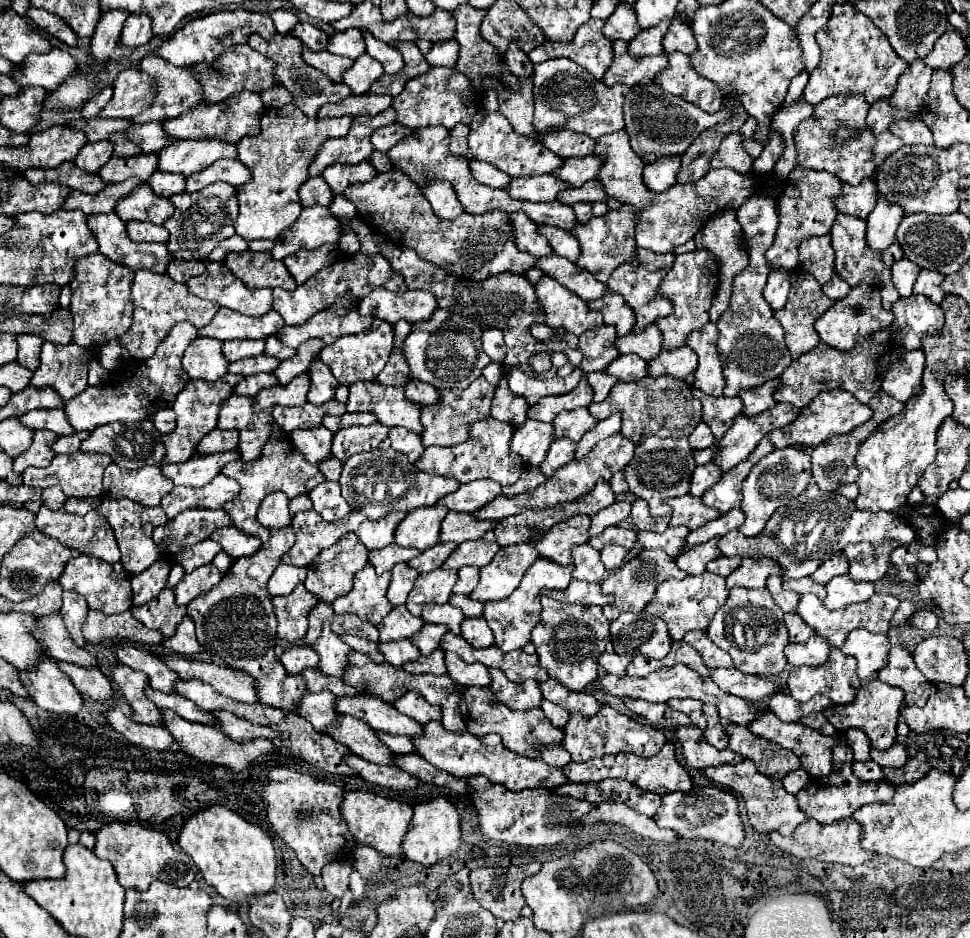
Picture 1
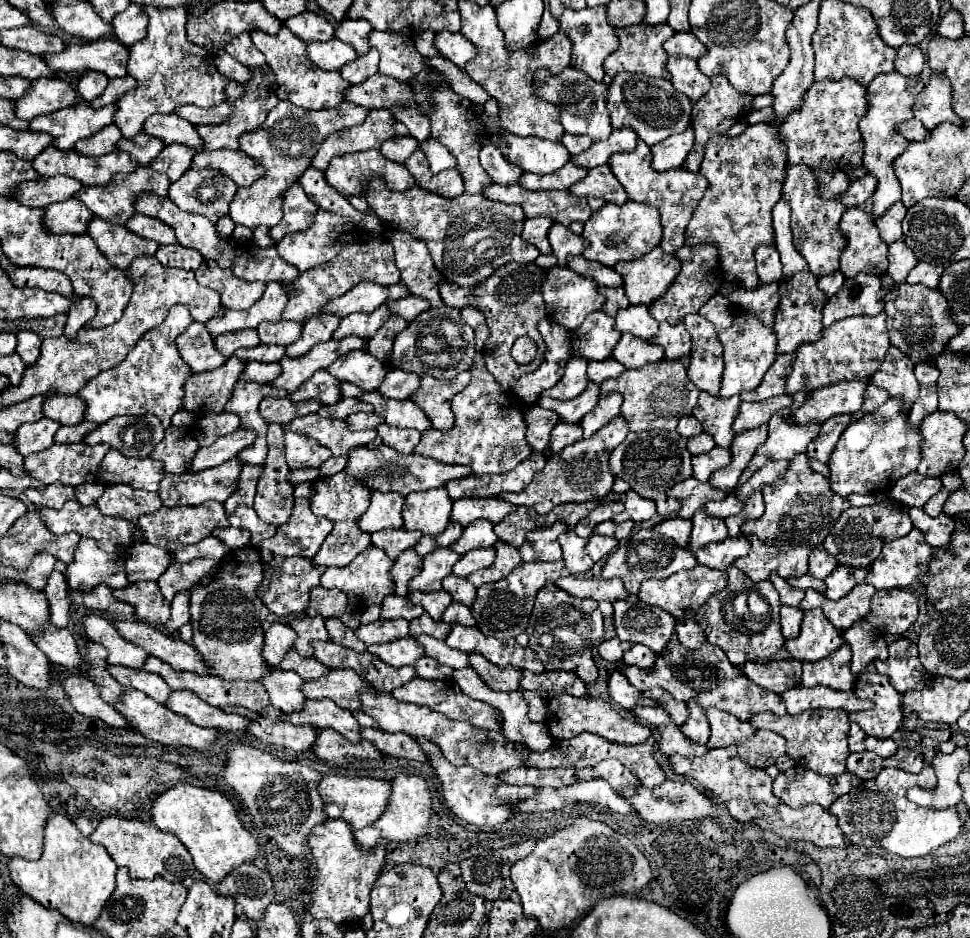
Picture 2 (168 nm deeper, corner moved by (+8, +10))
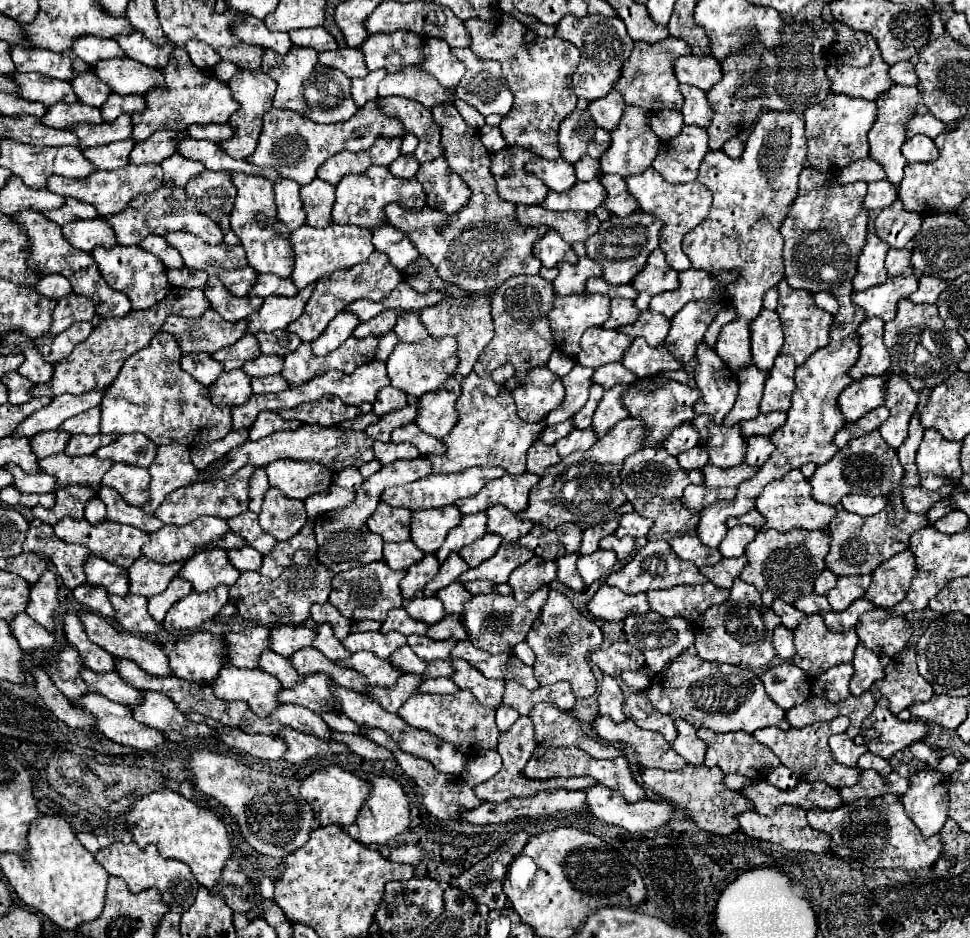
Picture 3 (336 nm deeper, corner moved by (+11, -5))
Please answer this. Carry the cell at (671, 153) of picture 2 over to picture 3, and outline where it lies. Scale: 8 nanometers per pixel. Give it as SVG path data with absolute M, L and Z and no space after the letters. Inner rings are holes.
M683 126L681 136L661 144L653 168L671 184L693 182L707 150L707 132L699 126Z

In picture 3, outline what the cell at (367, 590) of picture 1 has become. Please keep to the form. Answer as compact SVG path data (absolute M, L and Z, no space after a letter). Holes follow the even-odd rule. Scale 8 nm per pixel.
M377 560L373 564L357 566L349 572L341 572L333 578L331 582L331 594L329 594L329 604L333 604L345 618L359 622L365 618L371 620L385 620L387 612L393 608L401 608L401 590L399 590L399 580L405 576L405 572L395 572L391 570L383 560Z

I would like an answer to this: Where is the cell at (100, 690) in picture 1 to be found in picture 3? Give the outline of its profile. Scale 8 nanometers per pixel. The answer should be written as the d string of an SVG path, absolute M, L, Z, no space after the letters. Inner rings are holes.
M27 614L25 616L17 616L17 620L13 620L13 624L11 624L11 630L13 630L13 634L19 640L19 646L23 650L27 650L27 652L41 650L45 654L53 652L55 636L51 632L47 632L45 628L41 628Z

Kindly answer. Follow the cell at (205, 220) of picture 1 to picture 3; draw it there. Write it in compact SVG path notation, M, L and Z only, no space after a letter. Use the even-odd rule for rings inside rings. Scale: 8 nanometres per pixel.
M205 170L189 180L189 184L185 186L185 194L195 196L197 210L219 224L225 216L229 216L235 204L237 190L231 184L229 172Z

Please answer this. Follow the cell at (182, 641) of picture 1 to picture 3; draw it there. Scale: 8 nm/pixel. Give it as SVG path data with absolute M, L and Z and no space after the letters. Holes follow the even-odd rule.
M219 584L211 592L195 592L173 604L173 608L167 612L163 620L163 628L171 634L175 630L191 630L199 628L203 622L213 618L221 612L221 608L229 600L229 588L225 584Z

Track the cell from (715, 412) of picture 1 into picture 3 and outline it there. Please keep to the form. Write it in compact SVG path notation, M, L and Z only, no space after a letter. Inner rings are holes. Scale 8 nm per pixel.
M699 414L693 420L693 428L701 436L701 446L709 452L709 462L721 468L731 468L743 462L745 458L745 438L739 432L739 426L715 424L711 416Z

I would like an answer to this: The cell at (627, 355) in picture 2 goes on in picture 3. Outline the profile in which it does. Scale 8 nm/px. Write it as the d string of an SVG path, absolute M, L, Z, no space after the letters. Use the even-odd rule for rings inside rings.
M635 338L633 344L625 350L621 364L627 370L631 370L637 378L649 378L649 376L657 376L663 370L681 368L681 364L677 364L677 360L673 360L669 350L665 350L663 346L649 348L645 344L645 340L641 340L641 338Z

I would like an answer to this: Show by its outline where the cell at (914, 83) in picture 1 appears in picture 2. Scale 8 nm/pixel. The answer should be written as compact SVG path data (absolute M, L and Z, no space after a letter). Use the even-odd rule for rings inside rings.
M902 45L902 47L898 49L898 55L896 55L896 59L894 59L894 65L896 65L896 71L898 71L898 73L910 77L910 75L922 73L924 61L926 61L926 55L920 51L920 47Z

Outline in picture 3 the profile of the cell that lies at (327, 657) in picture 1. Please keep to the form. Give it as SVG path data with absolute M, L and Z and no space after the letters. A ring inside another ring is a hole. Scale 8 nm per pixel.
M275 626L273 628L273 652L283 658L291 658L297 650L313 646L315 632L307 626Z

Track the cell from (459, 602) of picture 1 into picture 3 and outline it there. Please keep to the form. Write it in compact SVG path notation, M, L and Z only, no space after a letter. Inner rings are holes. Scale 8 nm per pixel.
M453 582L447 588L441 588L437 592L437 598L443 602L447 614L461 614L463 604L469 602L469 598L473 598L473 596L459 582Z

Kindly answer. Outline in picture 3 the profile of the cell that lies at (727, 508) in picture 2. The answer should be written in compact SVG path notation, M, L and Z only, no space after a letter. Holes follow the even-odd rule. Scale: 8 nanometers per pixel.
M751 510L751 512L747 512L747 514L743 514L743 516L737 516L737 518L731 520L731 524L749 524L749 526L753 526L753 528L761 528L763 522L765 522L765 520L763 520L763 516L761 516L757 510Z

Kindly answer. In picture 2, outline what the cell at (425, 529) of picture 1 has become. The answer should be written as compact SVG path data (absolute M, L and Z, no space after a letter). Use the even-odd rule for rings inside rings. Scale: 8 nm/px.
M444 487L428 489L428 493L410 493L404 503L404 529L422 531L424 535L440 535L450 523L452 499Z

